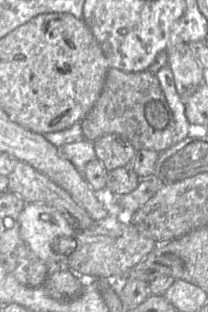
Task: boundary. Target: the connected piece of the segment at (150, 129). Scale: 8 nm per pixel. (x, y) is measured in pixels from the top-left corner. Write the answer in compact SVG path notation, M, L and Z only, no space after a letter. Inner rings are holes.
M109 67L102 92L93 108L80 122L83 138L90 141L111 133L121 134L136 150L150 149L161 152L173 145L176 124L160 83L147 70L124 72Z

